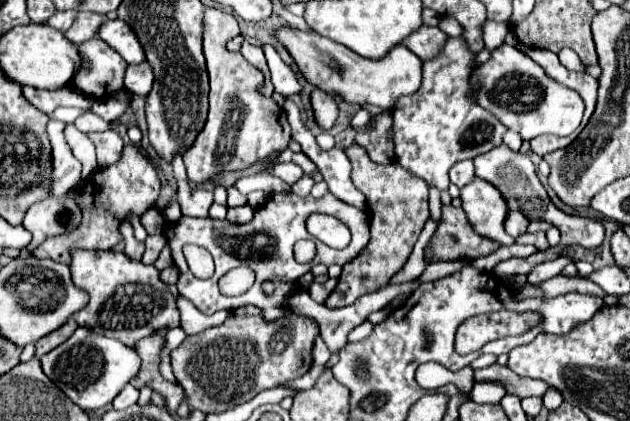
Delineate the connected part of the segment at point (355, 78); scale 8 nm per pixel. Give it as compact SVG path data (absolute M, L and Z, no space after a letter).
M277 29L277 39L287 47L295 63L299 65L303 77L327 91L327 93L339 93L345 101L355 105L377 105L385 111L393 109L395 101L403 95L413 95L421 87L421 65L423 61L411 53L405 45L397 45L393 51L387 53L387 57L379 61L369 61L365 57L359 57L357 53L349 51L347 47L341 47L329 39L323 39L317 33L303 33L297 29Z

